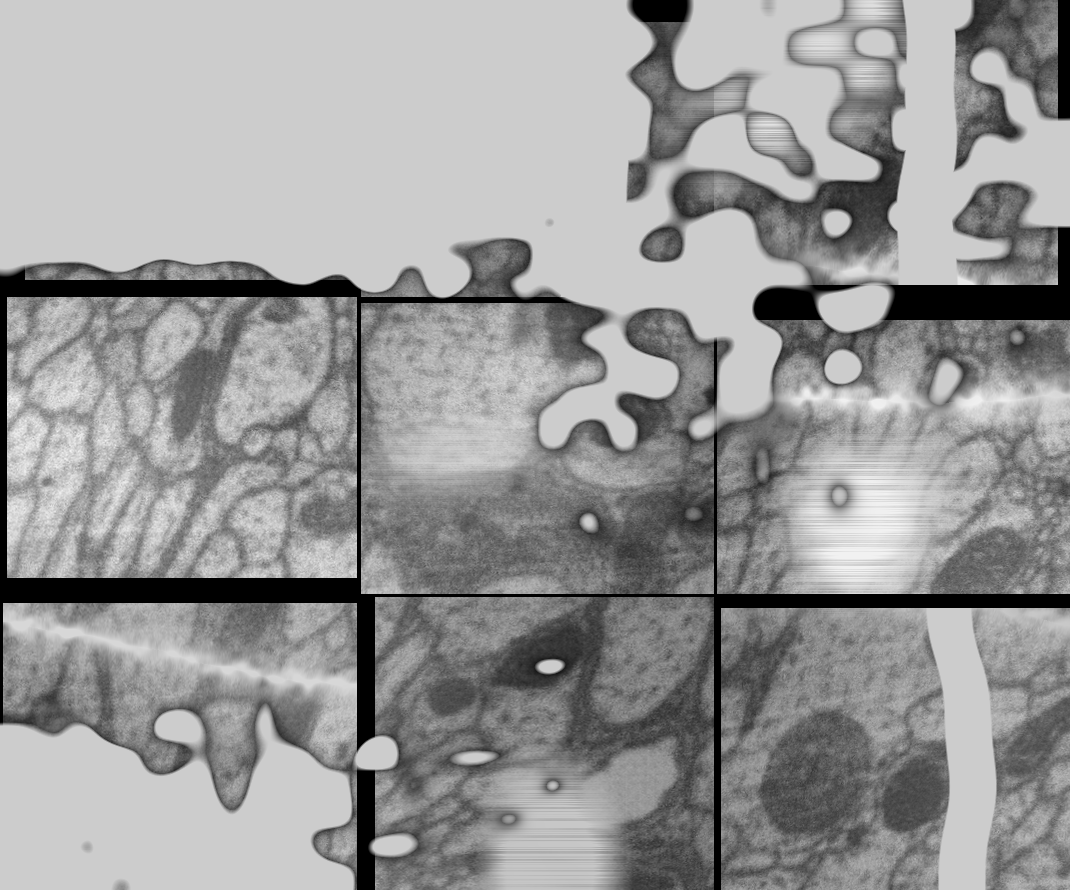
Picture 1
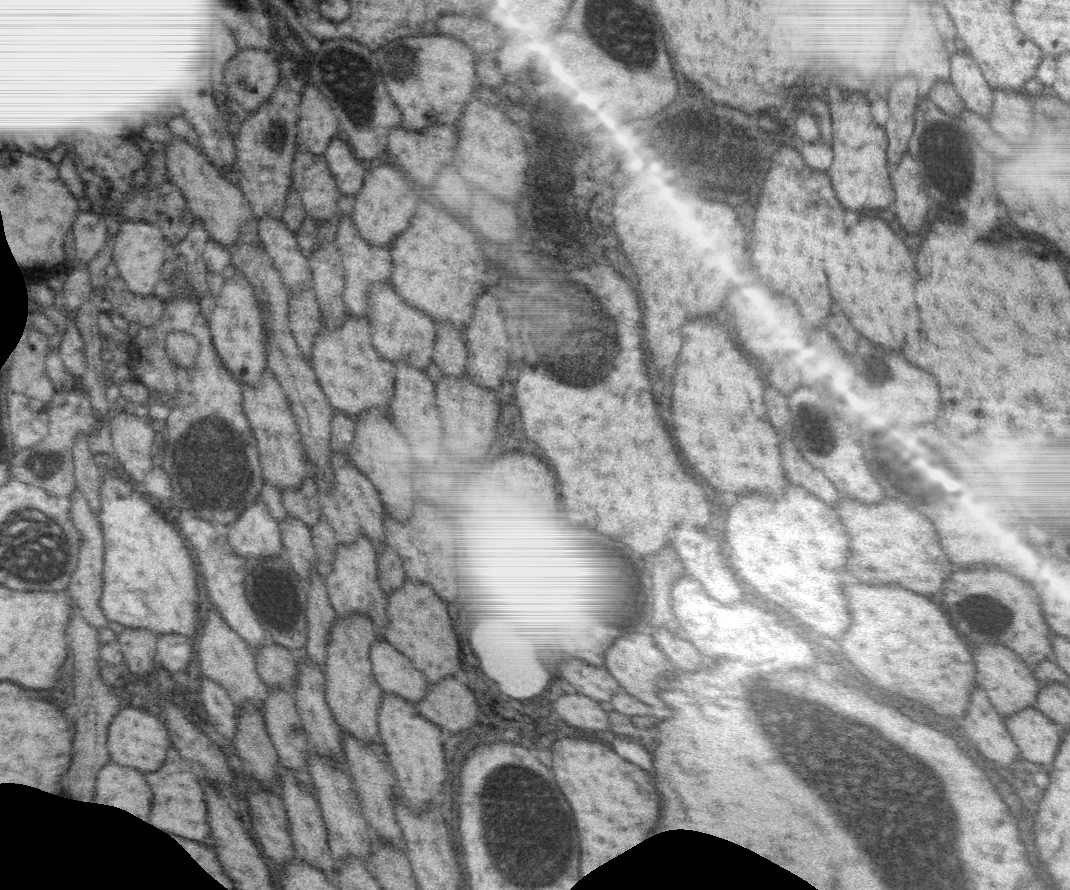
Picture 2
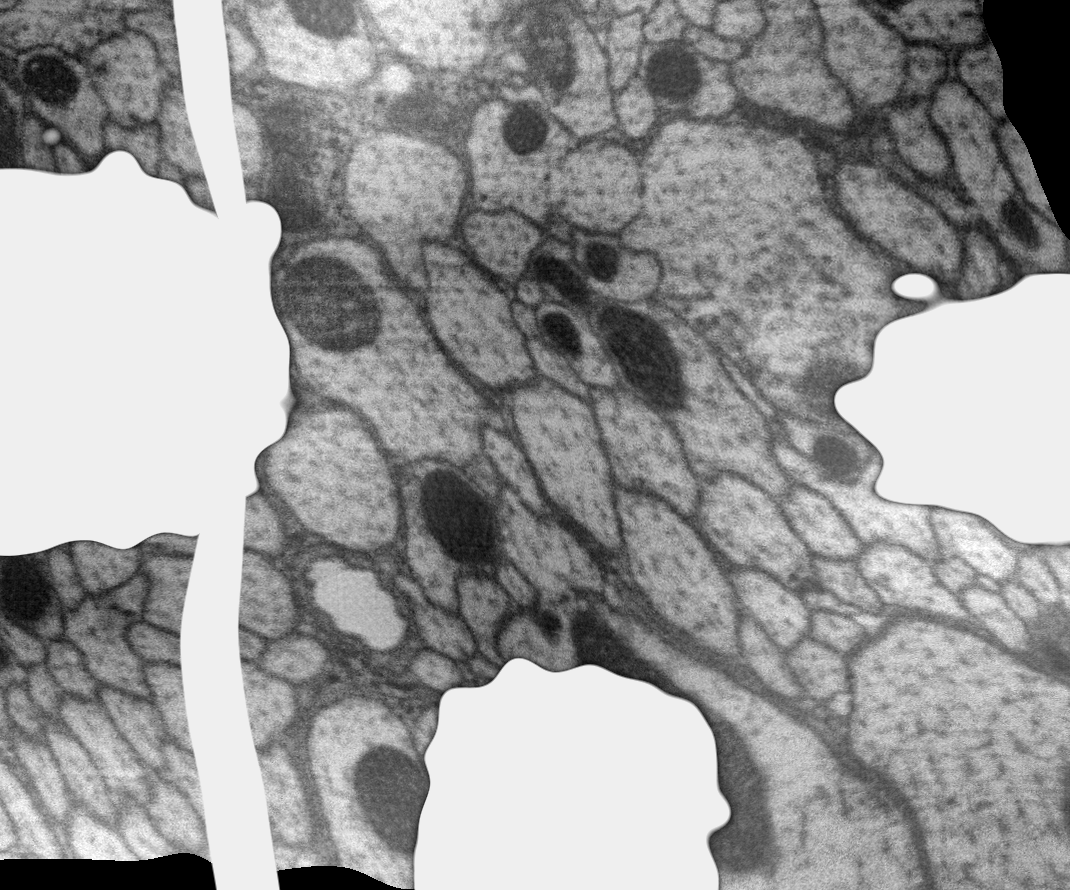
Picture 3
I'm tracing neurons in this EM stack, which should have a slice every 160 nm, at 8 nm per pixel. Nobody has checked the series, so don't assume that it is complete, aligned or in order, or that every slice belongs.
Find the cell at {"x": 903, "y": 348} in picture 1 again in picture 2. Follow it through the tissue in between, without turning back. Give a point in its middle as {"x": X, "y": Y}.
{"x": 265, "y": 141}

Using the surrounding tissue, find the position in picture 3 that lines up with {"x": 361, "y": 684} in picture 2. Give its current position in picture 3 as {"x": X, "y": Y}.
{"x": 138, "y": 676}

